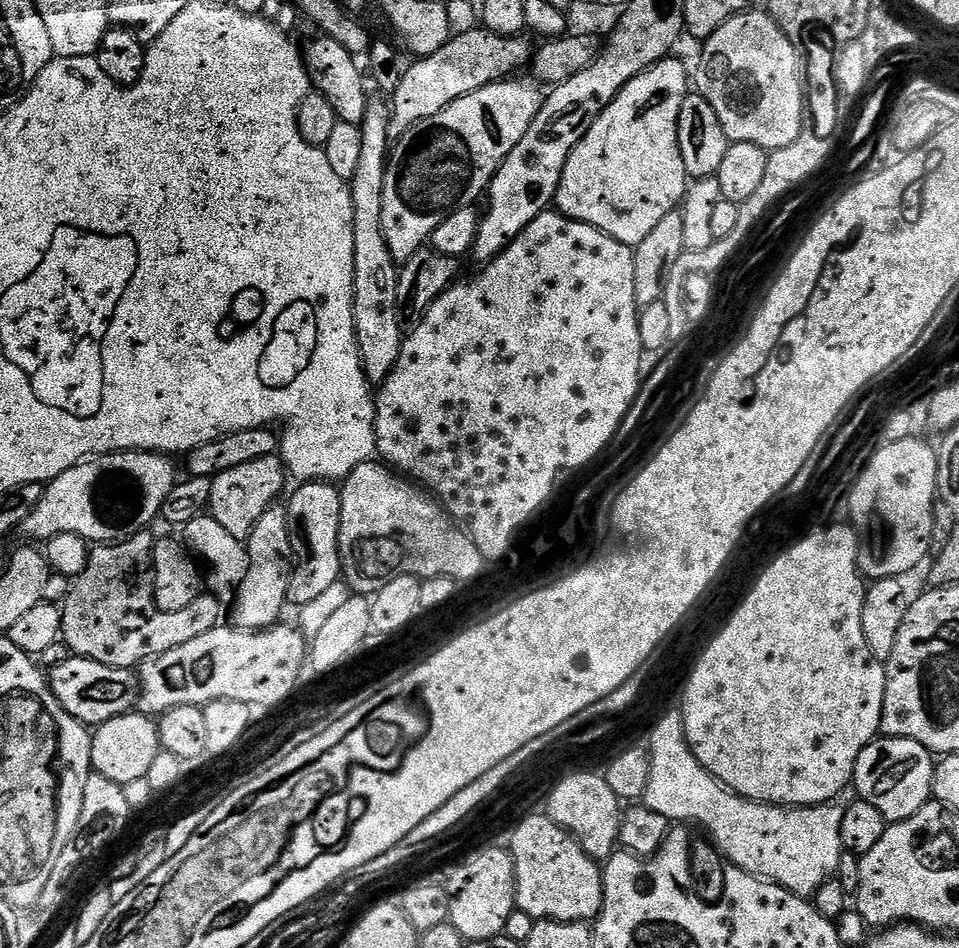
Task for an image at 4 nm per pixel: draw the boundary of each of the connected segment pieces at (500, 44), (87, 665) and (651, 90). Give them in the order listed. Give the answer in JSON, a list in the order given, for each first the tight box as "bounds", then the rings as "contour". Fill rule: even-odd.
[{"bounds":[390,26,534,134],"contour":[[[477,26],[469,32],[453,35],[436,53],[412,62],[416,64],[409,63],[398,90],[390,96],[391,131],[403,134],[418,122],[434,118],[438,110],[446,110],[450,102],[474,94],[474,90],[515,77],[519,68],[527,69],[534,56],[534,44],[524,39],[523,35],[503,36]]]},{"bounds":[50,655,140,726],"contour":[[[69,655],[50,668],[50,683],[54,698],[81,725],[99,726],[110,718],[131,713],[137,707],[140,694],[139,675],[131,668],[102,666],[90,658]]]},{"bounds":[554,58,690,246],"contour":[[[675,58],[658,61],[654,67],[648,68],[638,78],[631,80],[624,87],[623,91],[616,96],[614,102],[610,102],[610,106],[606,106],[606,110],[590,126],[590,130],[584,135],[582,142],[578,142],[578,146],[570,154],[570,158],[562,170],[562,178],[560,179],[560,185],[556,191],[554,201],[555,207],[559,212],[564,216],[569,216],[571,220],[577,220],[578,222],[589,224],[598,230],[602,230],[607,236],[614,238],[618,242],[635,246],[642,242],[642,238],[646,238],[646,234],[650,234],[650,230],[654,230],[654,226],[658,226],[658,222],[662,222],[662,218],[666,218],[666,214],[677,211],[678,205],[685,199],[690,187],[690,177],[686,166],[682,162],[682,154],[678,146],[678,114],[682,114],[682,102],[689,95],[688,72],[684,69],[683,62],[675,60]]]}]

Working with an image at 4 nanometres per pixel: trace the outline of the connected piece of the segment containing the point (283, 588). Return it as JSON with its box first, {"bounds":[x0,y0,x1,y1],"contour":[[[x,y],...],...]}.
{"bounds":[233,506,292,631],"contour":[[[284,506],[268,508],[246,538],[248,569],[242,586],[236,591],[233,623],[244,631],[263,631],[275,627],[290,596],[290,564],[284,561],[292,556],[288,529],[288,510]]]}

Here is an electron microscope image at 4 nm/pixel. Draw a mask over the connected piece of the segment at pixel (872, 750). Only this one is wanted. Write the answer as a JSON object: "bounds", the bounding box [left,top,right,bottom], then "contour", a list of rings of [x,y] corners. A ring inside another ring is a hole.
{"bounds":[853,737,935,823],"contour":[[[879,737],[863,748],[855,764],[853,787],[857,788],[857,795],[864,801],[870,802],[888,823],[904,821],[918,812],[925,804],[929,803],[932,793],[933,774],[935,772],[935,759],[926,751],[921,743],[913,739],[894,739],[892,737]]]}

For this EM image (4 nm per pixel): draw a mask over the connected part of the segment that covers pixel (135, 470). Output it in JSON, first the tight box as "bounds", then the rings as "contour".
{"bounds":[22,451,178,546],"contour":[[[115,451],[76,464],[45,487],[42,502],[22,525],[25,541],[47,542],[58,534],[78,534],[96,546],[129,540],[163,513],[166,498],[178,483],[172,460],[171,455],[159,452]]]}

